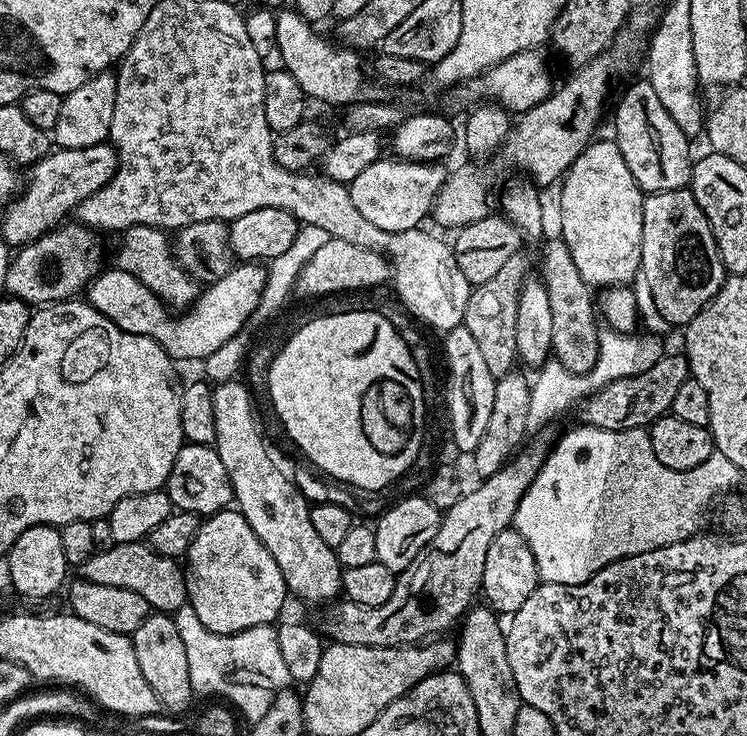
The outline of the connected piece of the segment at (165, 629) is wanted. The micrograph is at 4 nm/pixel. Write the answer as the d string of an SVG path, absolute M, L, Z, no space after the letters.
M150 614L146 622L142 622L142 626L132 632L130 639L134 646L134 658L138 658L138 666L146 682L150 682L150 690L154 690L161 705L169 713L180 714L194 699L194 693L190 682L190 666L186 662L186 646L182 646L182 634L178 634L175 619L168 614Z

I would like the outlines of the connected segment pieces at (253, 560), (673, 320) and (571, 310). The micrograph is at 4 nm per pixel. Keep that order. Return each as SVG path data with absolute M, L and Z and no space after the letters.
M225 510L201 519L197 533L189 544L187 560L188 564L183 565L185 589L188 591L186 604L194 610L194 614L198 614L198 622L202 622L206 630L229 636L281 619L280 611L284 608L284 599L290 596L290 590L282 578L282 570L278 570L278 562L274 562L274 554L262 546L258 534L254 534L250 522L246 522L240 511Z
M688 188L649 192L642 210L640 272L656 312L668 324L687 326L718 294L726 273L706 214Z
M555 238L544 248L544 261L540 264L539 275L542 277L546 290L550 294L550 310L554 310L554 338L552 339L552 351L555 359L559 360L566 370L583 376L598 362L600 353L601 329L598 324L598 308L594 303L594 292L588 283L578 274L578 266L574 266L574 258L570 258L570 250L565 246L563 239Z

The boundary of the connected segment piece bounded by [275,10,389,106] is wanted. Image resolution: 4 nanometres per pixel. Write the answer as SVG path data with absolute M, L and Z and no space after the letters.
M280 10L276 16L276 48L280 51L279 63L302 86L305 97L325 100L328 104L365 104L389 99L389 89L370 71L359 51L347 46L334 48L327 44L313 25L295 10Z

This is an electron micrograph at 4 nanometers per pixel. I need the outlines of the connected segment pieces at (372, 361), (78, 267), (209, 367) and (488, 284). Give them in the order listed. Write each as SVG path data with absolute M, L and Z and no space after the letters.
M336 312L333 316L316 316L308 320L284 345L280 353L272 360L268 368L268 396L272 399L272 408L280 419L282 427L288 431L288 436L304 451L304 456L312 464L317 464L328 476L336 480L345 480L353 484L356 490L384 490L395 485L396 481L405 475L407 468L416 463L416 457L421 455L424 444L424 399L426 393L423 384L417 379L416 363L406 346L406 342L390 326L387 315L381 312Z
M79 222L71 223L53 228L34 242L23 245L17 251L20 253L11 257L6 282L2 286L11 299L29 306L58 304L62 300L79 297L92 283L102 268L97 237L93 229Z
M301 224L298 234L294 236L293 245L289 246L282 254L278 254L278 258L267 261L268 277L266 278L266 286L262 290L262 298L258 302L254 314L250 314L250 318L244 323L243 330L238 334L234 334L234 338L230 338L230 342L218 346L218 350L214 350L214 354L210 354L202 362L202 368L204 368L205 372L203 375L207 377L213 385L224 384L227 380L237 379L237 377L241 375L239 373L240 367L243 366L244 359L248 356L248 347L251 346L252 339L256 336L256 331L258 331L271 316L279 314L280 307L288 300L288 295L293 295L296 287L296 279L302 270L302 266L306 266L306 262L310 262L310 258L314 258L314 254L321 246L326 246L326 242L329 238L326 234L326 230L322 230L322 226Z
M520 254L510 257L498 269L498 274L494 274L494 278L475 285L466 302L466 314L462 327L470 330L470 334L474 334L474 342L478 342L482 353L482 362L486 362L486 370L490 370L490 374L495 377L505 376L507 372L513 371L518 360L514 318L518 314L520 288L529 275L528 264L522 257L523 255Z

